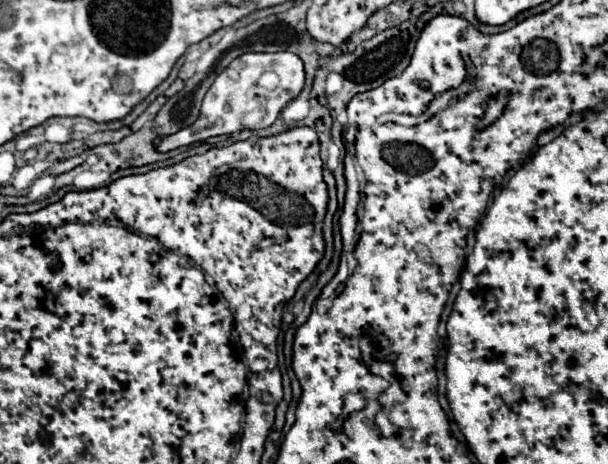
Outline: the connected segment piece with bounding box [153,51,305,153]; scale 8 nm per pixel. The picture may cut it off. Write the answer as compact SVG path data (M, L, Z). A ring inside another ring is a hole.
M245 53L223 69L207 91L197 121L169 137L159 137L153 145L159 153L205 141L215 135L231 135L241 129L265 129L281 113L281 109L301 93L305 83L303 63L295 53Z

